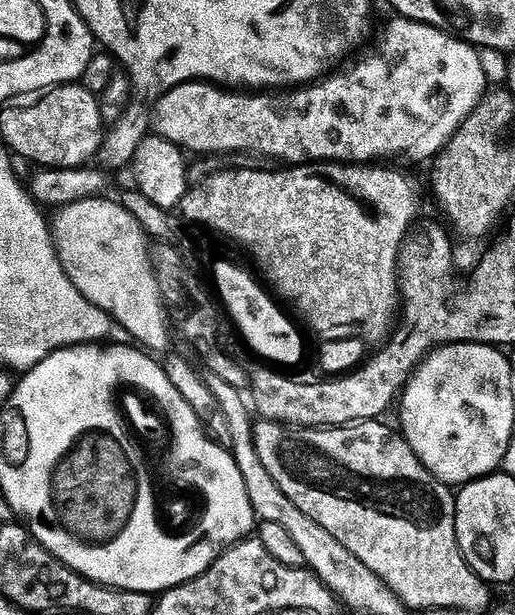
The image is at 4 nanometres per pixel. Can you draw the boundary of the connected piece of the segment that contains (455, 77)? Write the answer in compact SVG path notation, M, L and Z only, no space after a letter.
M395 18L387 32L393 40L391 48L395 51L391 64L383 56L367 56L357 61L348 72L328 75L286 94L243 93L223 89L210 81L183 83L165 93L154 108L152 133L188 153L224 156L250 153L261 158L284 160L287 166L320 162L370 165L386 161L383 160L386 156L430 161L443 151L488 93L487 68L479 57L481 52L476 45L444 29L419 24L416 20Z

